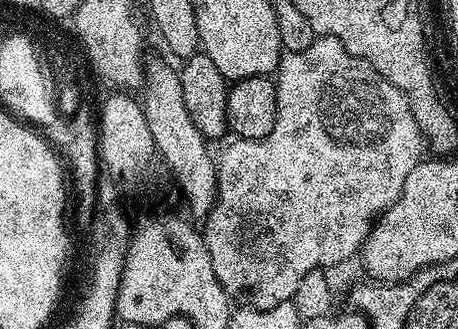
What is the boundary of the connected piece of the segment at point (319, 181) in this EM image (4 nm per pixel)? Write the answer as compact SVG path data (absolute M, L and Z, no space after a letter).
M315 37L312 40L308 47L303 47L300 51L288 50L279 60L279 70L275 79L277 121L271 132L260 139L236 138L235 143L229 144L224 149L223 156L221 154L218 156L217 197L213 209L201 227L203 243L207 247L209 261L213 261L213 273L219 284L226 289L227 294L236 304L256 307L262 311L273 309L273 305L292 302L297 293L297 285L301 285L301 277L305 277L305 273L335 267L338 263L353 258L354 255L356 258L360 254L364 241L369 237L372 227L375 226L375 220L395 204L405 185L405 177L409 177L409 172L421 162L425 155L423 152L425 140L413 117L413 109L405 93L397 89L397 85L385 81L385 77L381 77L381 73L377 73L377 69L373 69L369 61L361 57L353 57L353 53L349 53L345 45L341 45L341 41L326 37Z

